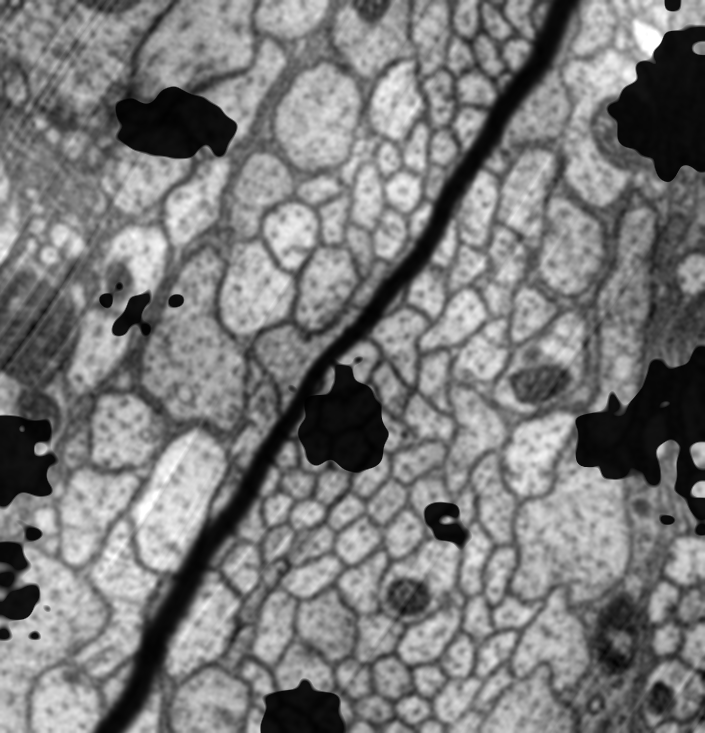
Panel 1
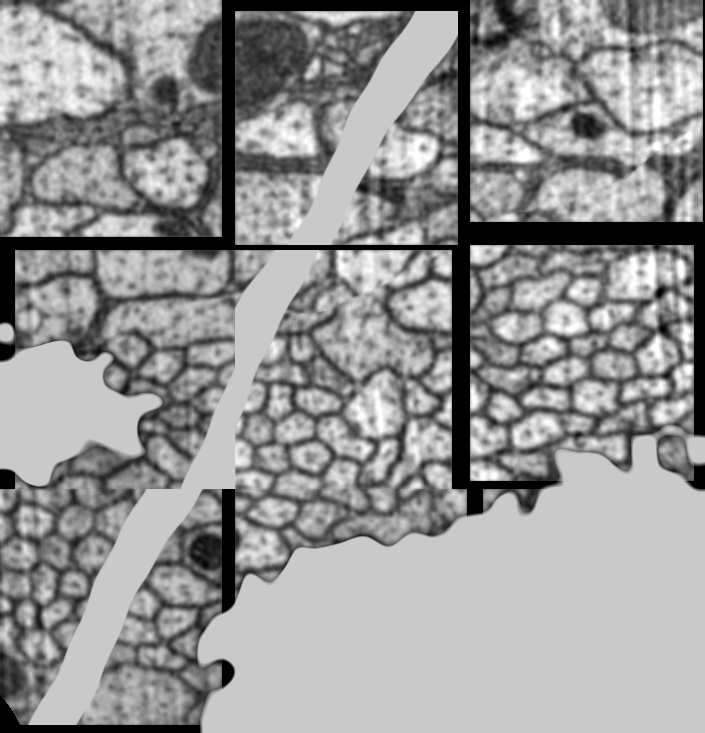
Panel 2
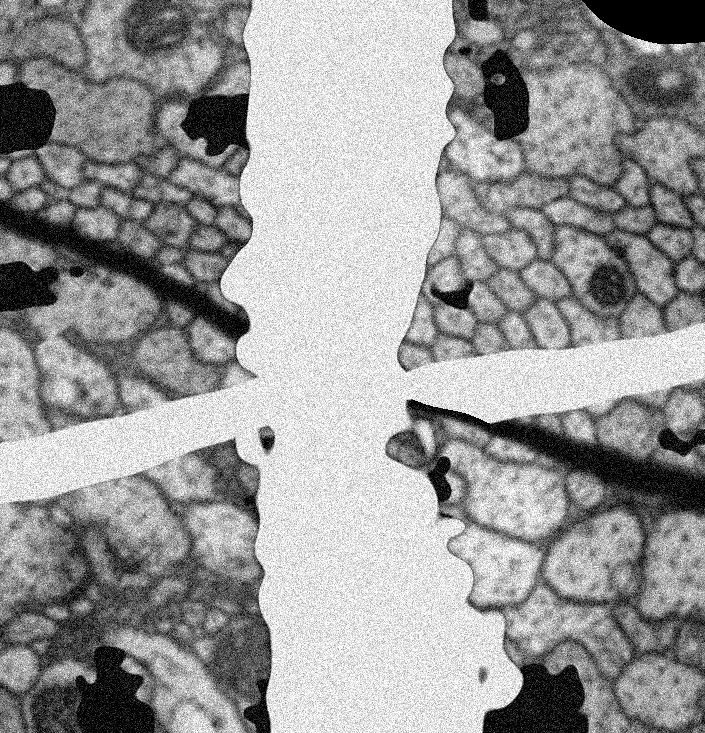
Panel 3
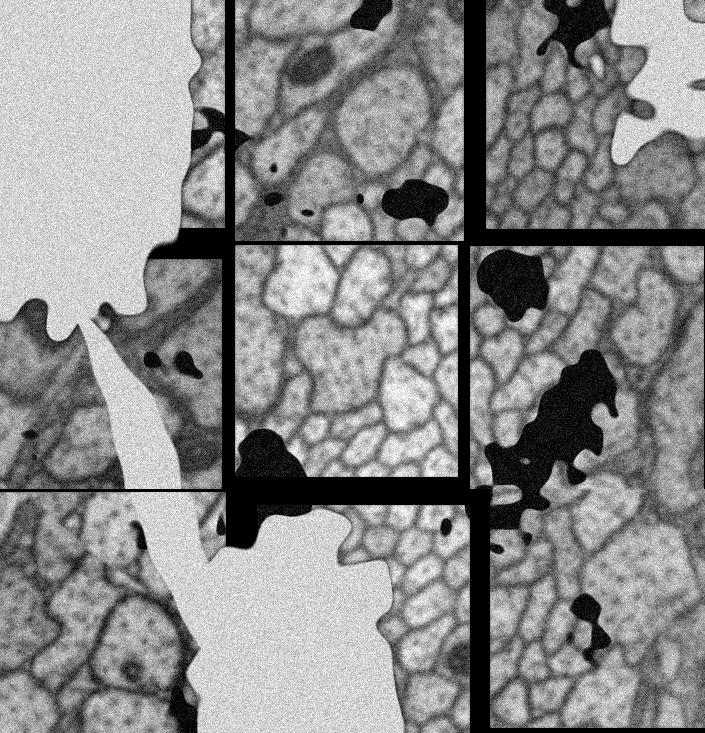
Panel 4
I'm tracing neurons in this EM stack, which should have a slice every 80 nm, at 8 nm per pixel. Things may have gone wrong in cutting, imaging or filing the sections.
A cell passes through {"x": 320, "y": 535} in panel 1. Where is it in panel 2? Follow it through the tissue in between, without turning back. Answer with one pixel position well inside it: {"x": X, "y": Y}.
{"x": 194, "y": 443}

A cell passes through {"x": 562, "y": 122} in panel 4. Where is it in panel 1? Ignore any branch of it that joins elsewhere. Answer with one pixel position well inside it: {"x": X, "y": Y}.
{"x": 476, "y": 89}

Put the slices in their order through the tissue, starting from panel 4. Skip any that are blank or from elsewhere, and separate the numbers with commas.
4, 2, 3, 1

